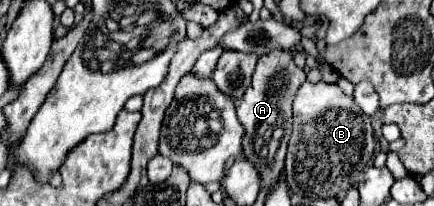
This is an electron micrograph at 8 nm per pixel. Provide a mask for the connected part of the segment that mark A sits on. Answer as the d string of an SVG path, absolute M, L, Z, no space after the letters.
M270 51L258 59L252 83L238 101L238 119L246 129L244 157L260 171L264 189L270 189L284 169L286 147L292 135L292 101L304 81L306 73L296 67L290 51Z

